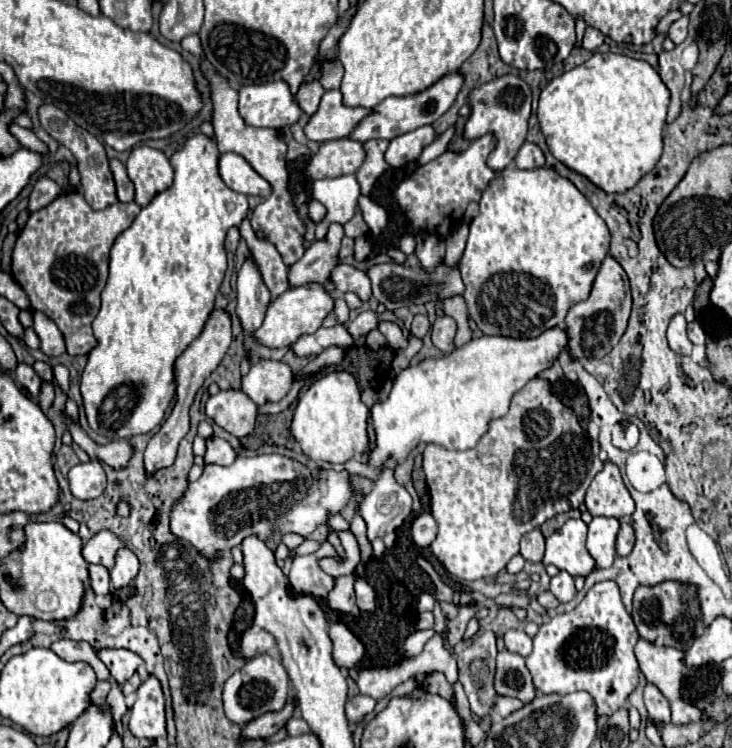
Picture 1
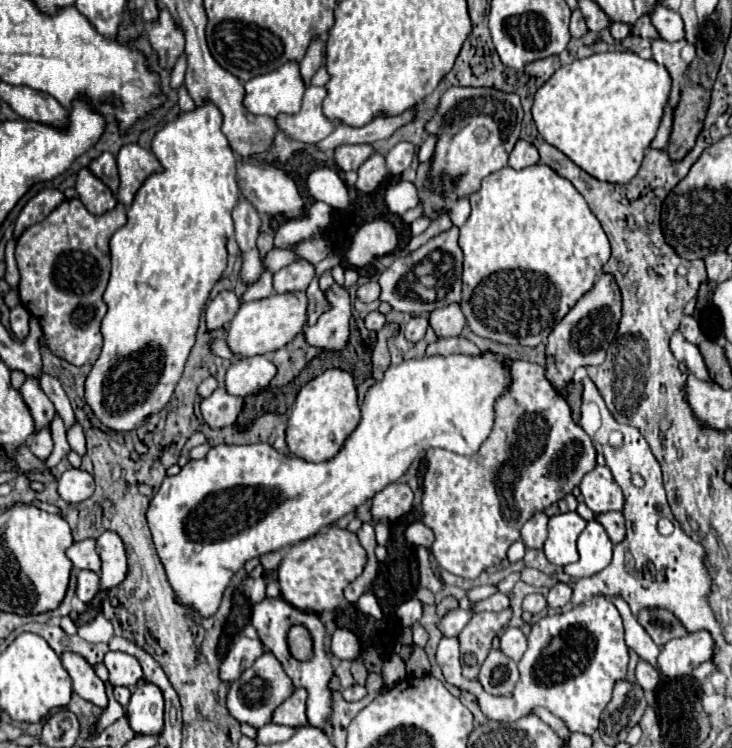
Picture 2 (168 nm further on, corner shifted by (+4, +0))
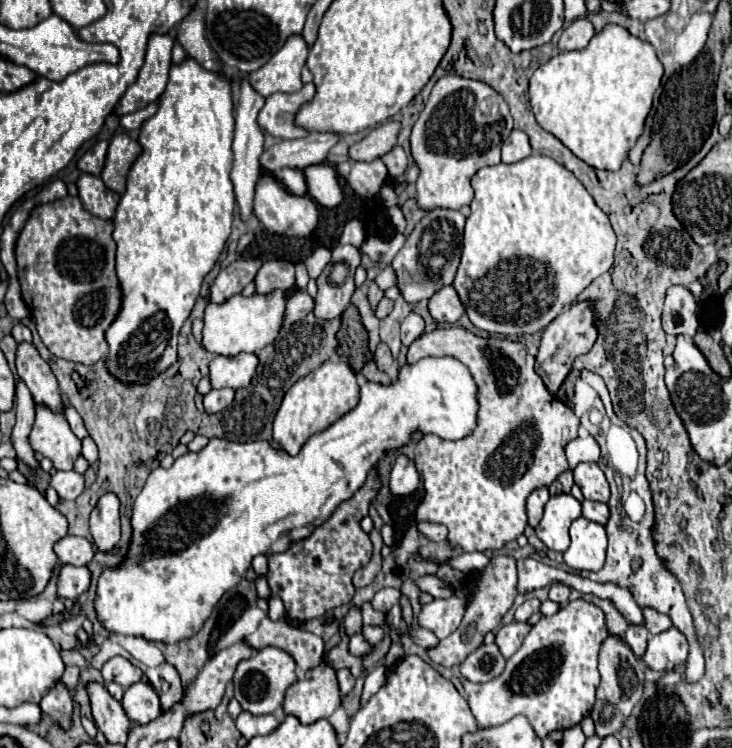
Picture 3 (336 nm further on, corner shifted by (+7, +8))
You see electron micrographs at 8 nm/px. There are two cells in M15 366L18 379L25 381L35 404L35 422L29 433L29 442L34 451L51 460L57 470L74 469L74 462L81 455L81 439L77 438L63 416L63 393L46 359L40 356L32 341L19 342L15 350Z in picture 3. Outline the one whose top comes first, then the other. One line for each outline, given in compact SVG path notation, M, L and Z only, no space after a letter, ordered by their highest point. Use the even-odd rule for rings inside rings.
M32 341L19 342L14 354L18 379L25 381L33 400L49 406L55 412L62 413L63 393L48 361L40 356L38 348Z
M42 403L35 404L35 422L29 433L29 442L33 450L51 460L57 470L74 469L74 462L81 455L81 439L73 434L63 413L55 412Z

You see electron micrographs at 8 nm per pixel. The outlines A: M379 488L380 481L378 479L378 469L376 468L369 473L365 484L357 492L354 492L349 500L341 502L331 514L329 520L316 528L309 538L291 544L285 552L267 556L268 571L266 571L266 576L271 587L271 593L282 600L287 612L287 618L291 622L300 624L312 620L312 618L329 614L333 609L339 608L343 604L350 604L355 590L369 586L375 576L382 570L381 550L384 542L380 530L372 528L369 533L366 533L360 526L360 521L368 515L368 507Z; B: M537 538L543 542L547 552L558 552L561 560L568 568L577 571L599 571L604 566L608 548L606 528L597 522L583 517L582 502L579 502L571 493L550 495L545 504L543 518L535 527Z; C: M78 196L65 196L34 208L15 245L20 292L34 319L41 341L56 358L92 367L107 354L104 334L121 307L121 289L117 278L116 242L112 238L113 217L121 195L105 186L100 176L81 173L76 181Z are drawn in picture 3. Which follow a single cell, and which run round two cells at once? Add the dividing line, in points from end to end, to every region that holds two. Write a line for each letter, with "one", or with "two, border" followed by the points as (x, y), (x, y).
A: two, border (368, 533), (371, 554), (365, 565), (358, 568), (351, 577), (355, 589)
B: two, border (582, 517), (578, 517), (569, 526), (569, 544), (560, 555)
C: two, border (78, 196), (80, 202), (88, 211), (99, 217), (111, 219)

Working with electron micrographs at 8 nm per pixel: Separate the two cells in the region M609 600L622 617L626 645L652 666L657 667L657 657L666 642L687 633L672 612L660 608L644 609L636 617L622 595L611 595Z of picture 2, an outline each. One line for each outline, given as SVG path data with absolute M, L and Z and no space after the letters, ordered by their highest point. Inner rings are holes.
M619 594L609 597L622 617L624 626L625 643L642 660L648 661L657 667L657 657L660 655L661 646L656 645L646 629L642 627L637 617L632 614L628 602Z
M660 608L644 609L639 612L637 620L650 634L652 641L658 646L664 646L673 638L681 638L686 635L684 626L673 616L672 612Z

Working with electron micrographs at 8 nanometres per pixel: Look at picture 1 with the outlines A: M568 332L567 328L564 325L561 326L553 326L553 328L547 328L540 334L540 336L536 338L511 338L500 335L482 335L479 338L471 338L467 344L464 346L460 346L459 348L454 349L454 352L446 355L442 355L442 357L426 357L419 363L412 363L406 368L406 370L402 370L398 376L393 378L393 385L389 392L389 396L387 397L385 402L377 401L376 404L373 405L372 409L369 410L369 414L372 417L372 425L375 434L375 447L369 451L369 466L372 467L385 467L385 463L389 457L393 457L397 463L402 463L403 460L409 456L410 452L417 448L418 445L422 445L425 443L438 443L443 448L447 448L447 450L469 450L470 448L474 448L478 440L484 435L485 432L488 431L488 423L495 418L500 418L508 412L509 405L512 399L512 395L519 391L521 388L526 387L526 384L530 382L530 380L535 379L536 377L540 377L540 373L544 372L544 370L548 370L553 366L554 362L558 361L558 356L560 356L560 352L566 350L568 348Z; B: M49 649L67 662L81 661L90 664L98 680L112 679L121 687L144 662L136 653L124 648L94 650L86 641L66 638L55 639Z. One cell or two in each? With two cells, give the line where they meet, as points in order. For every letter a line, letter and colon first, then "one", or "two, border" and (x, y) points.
A: one
B: two, border (95, 650), (95, 654), (107, 667), (111, 678)

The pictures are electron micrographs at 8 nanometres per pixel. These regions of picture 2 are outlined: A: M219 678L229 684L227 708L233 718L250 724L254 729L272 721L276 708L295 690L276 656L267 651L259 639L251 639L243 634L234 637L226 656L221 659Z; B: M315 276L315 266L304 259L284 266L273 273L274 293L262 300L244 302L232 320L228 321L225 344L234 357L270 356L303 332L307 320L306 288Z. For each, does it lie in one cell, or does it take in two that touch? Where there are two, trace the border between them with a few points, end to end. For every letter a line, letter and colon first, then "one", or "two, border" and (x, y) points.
A: two, border (266, 650), (252, 665), (229, 684)
B: two, border (304, 292), (295, 290), (274, 293)

